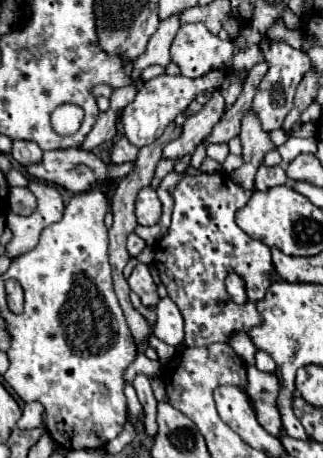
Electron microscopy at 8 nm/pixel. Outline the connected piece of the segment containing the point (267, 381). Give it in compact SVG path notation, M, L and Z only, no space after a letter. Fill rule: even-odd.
M253 365L247 367L247 393L249 393L249 387L277 387L279 389L279 379L275 375L269 375L269 373L261 373L259 369L255 369Z

